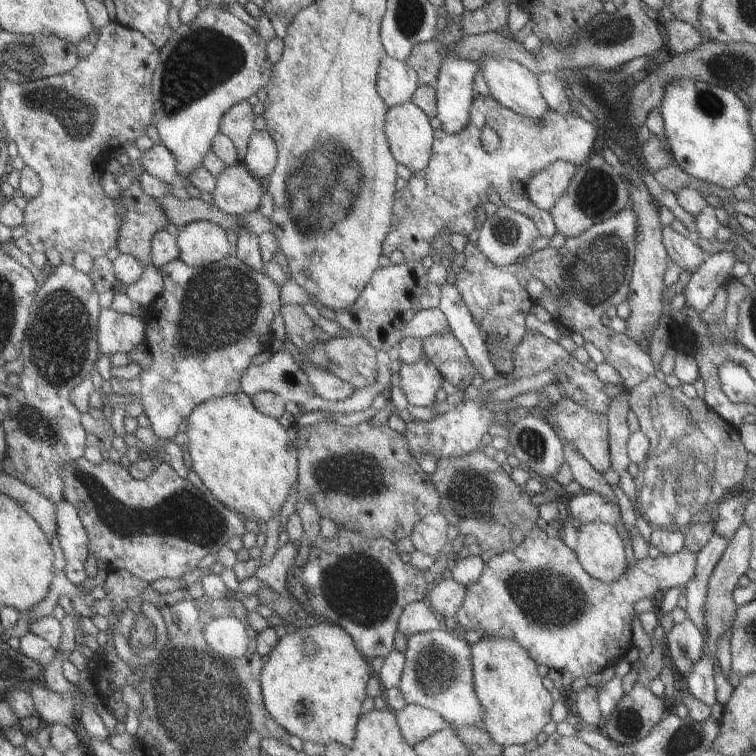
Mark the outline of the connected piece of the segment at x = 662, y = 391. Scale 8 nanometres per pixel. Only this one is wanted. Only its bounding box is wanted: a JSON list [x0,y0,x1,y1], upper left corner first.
[626,377,750,533]

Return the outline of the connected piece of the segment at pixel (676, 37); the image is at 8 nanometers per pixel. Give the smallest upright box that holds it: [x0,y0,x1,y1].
[661,19,704,53]

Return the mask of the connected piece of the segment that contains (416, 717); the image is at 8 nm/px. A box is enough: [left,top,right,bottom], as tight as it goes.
[395,704,447,746]

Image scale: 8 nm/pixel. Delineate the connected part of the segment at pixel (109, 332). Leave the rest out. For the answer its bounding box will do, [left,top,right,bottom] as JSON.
[99,307,147,356]

